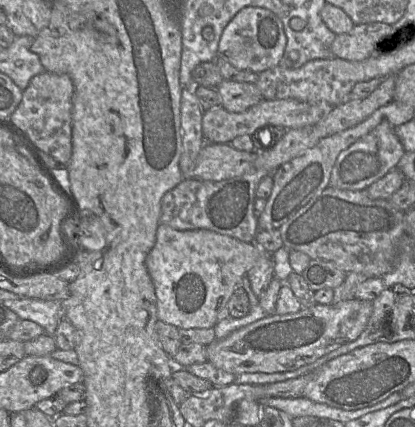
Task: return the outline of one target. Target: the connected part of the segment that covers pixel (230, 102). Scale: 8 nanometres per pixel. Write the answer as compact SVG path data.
M223 80L216 88L221 106L229 112L240 113L263 100L256 84Z

